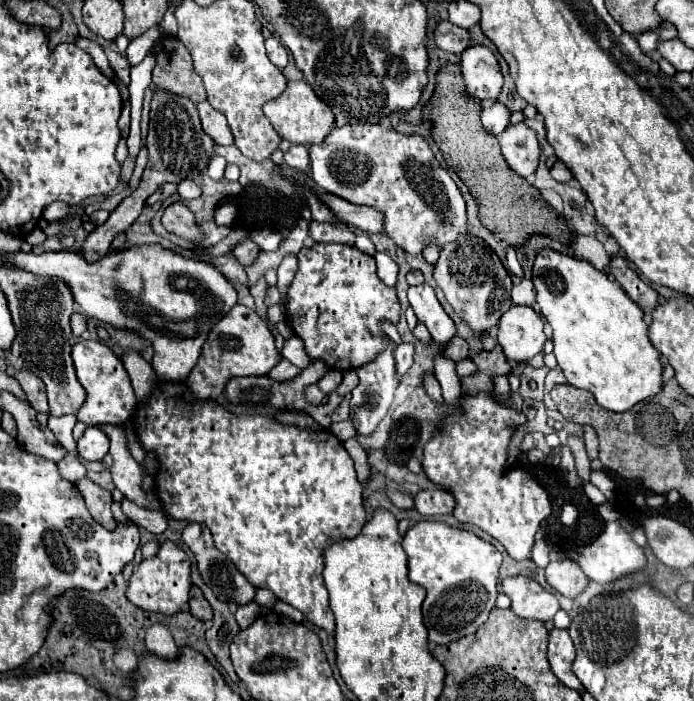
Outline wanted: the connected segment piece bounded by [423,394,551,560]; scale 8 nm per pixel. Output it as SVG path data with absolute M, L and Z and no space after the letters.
M491 394L463 396L461 408L463 414L447 414L443 418L443 428L425 444L425 474L431 482L443 484L453 492L457 500L453 516L459 522L475 524L489 532L507 548L513 560L529 560L535 546L535 534L541 522L551 514L551 502L531 474L505 468L511 428L523 424L525 414L497 404Z

